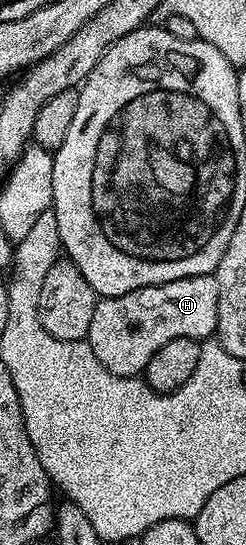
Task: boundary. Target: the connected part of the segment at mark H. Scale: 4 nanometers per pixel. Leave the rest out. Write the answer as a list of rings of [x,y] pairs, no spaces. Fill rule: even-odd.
[[[214,274],[197,277],[181,277],[177,281],[165,281],[161,285],[149,285],[133,289],[133,293],[121,293],[117,297],[100,298],[93,309],[93,321],[89,325],[86,343],[93,349],[93,357],[109,373],[114,375],[142,376],[149,361],[161,345],[177,341],[177,337],[206,341],[215,335],[217,329],[217,281]]]

